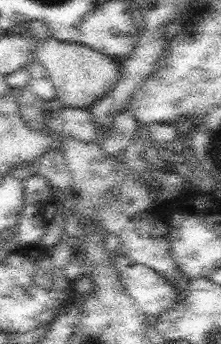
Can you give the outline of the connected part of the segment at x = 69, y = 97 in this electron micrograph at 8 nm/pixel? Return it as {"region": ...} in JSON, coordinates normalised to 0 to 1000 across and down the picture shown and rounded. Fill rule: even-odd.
{"region":[[[240,105],[163,128],[158,172],[213,201],[276,308],[344,317],[412,314],[412,305],[430,305],[430,294],[475,282],[475,270],[511,259],[520,241],[538,235],[538,174],[416,142],[403,131],[262,119]]]}

